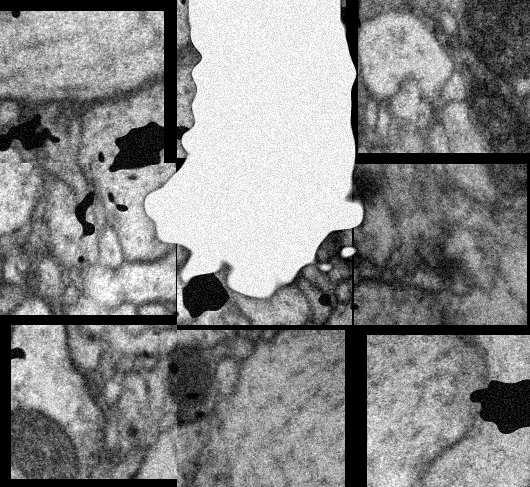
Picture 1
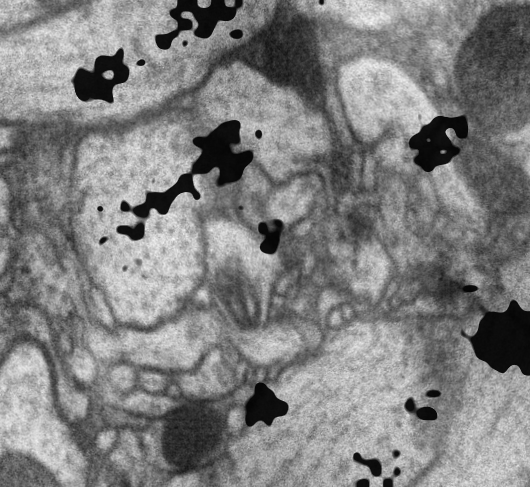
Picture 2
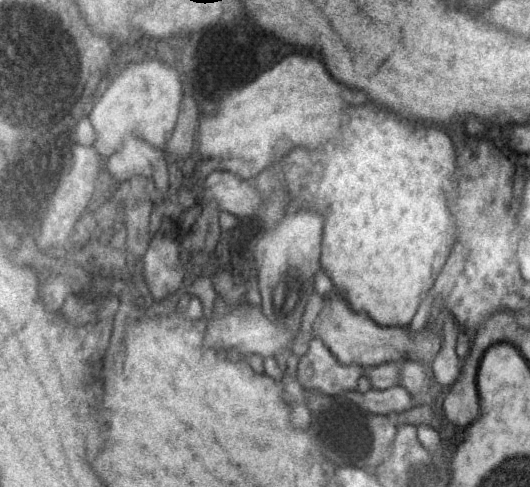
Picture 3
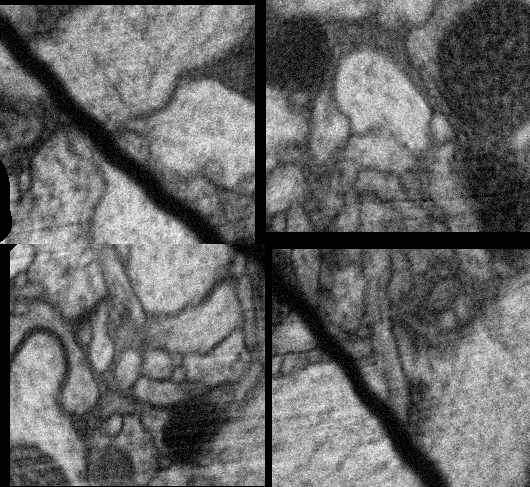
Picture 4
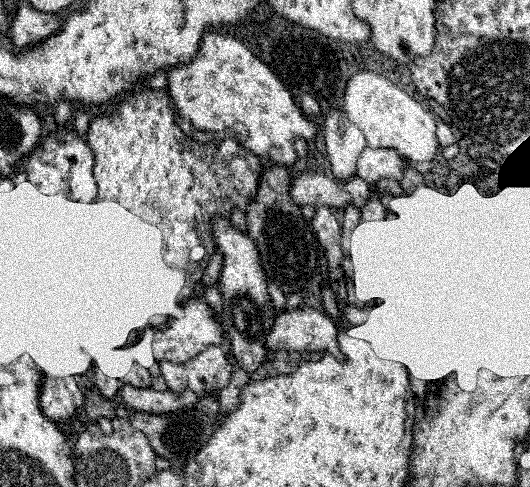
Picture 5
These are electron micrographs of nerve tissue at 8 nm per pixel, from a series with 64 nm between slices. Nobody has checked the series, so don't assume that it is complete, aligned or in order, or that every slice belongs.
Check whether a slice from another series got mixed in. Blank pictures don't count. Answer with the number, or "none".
none

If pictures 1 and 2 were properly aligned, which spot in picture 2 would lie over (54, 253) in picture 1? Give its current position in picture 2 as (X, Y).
(39, 301)

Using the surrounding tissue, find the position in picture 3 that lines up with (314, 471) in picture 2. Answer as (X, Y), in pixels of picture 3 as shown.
(213, 477)

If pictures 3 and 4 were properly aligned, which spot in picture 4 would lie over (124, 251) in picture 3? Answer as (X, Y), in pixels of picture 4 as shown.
(390, 273)

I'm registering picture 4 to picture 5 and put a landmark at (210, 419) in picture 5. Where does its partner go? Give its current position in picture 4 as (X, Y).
(215, 414)

